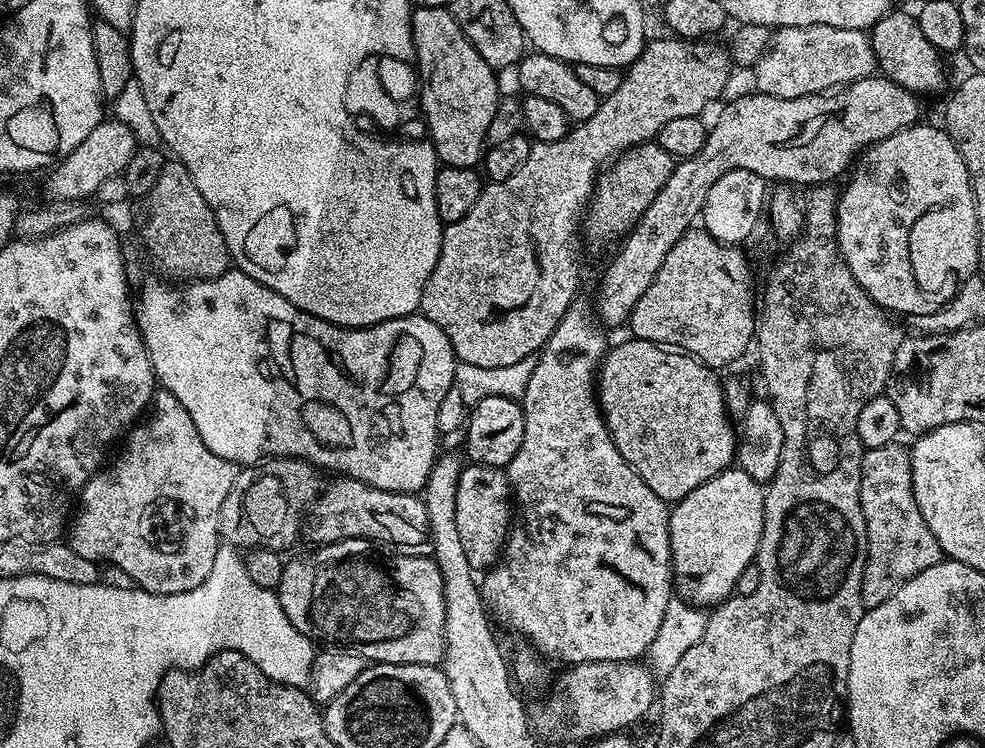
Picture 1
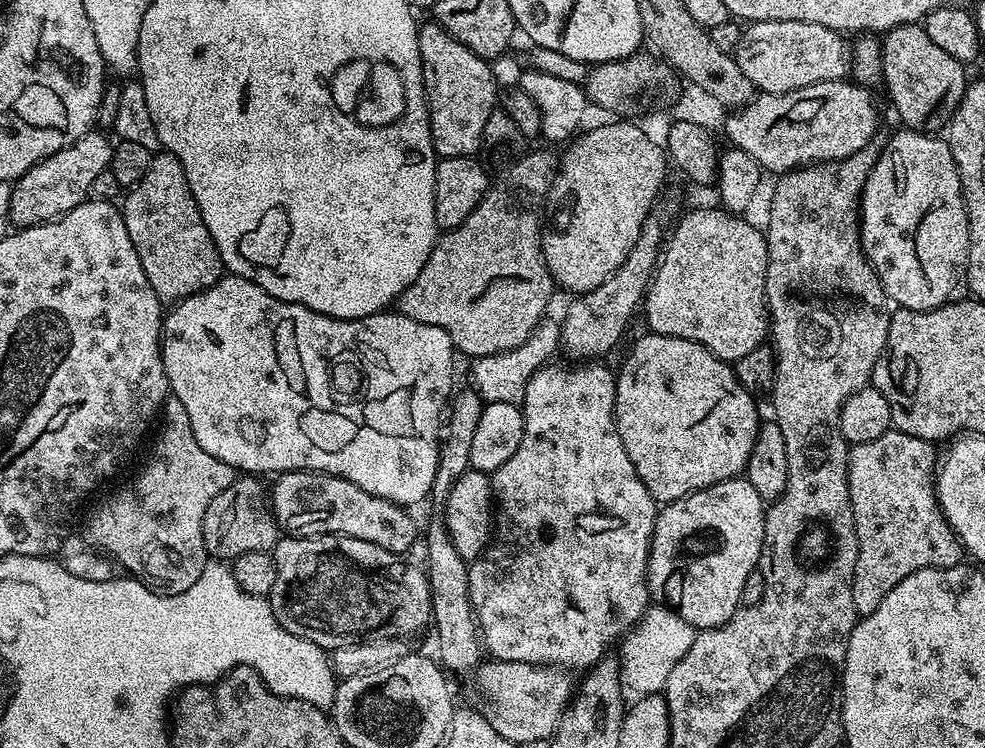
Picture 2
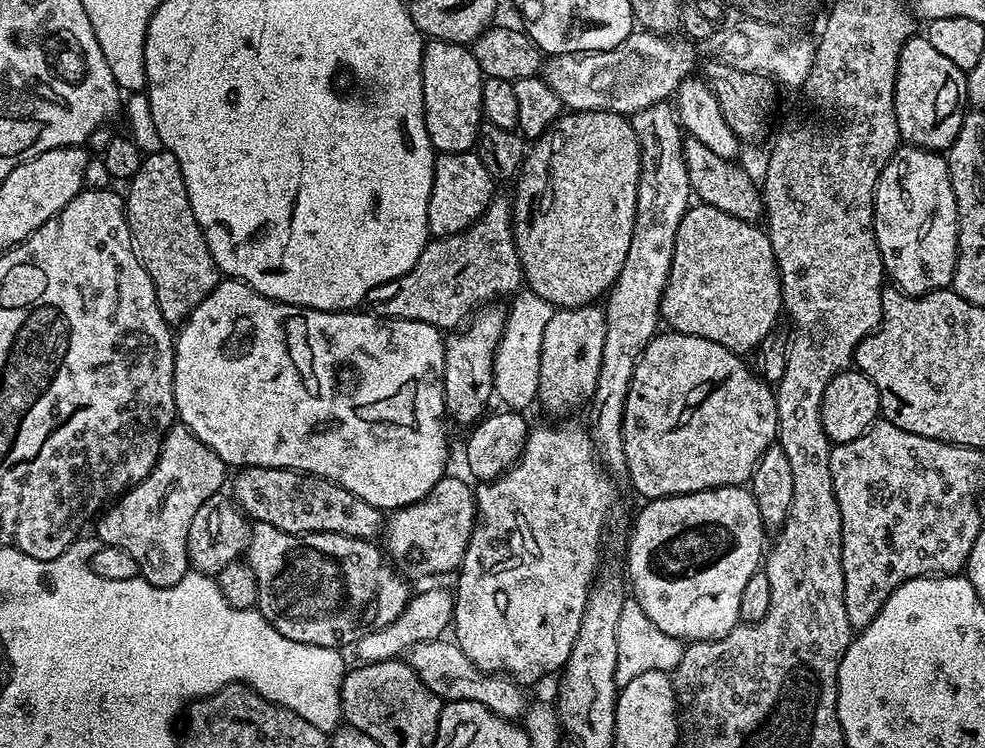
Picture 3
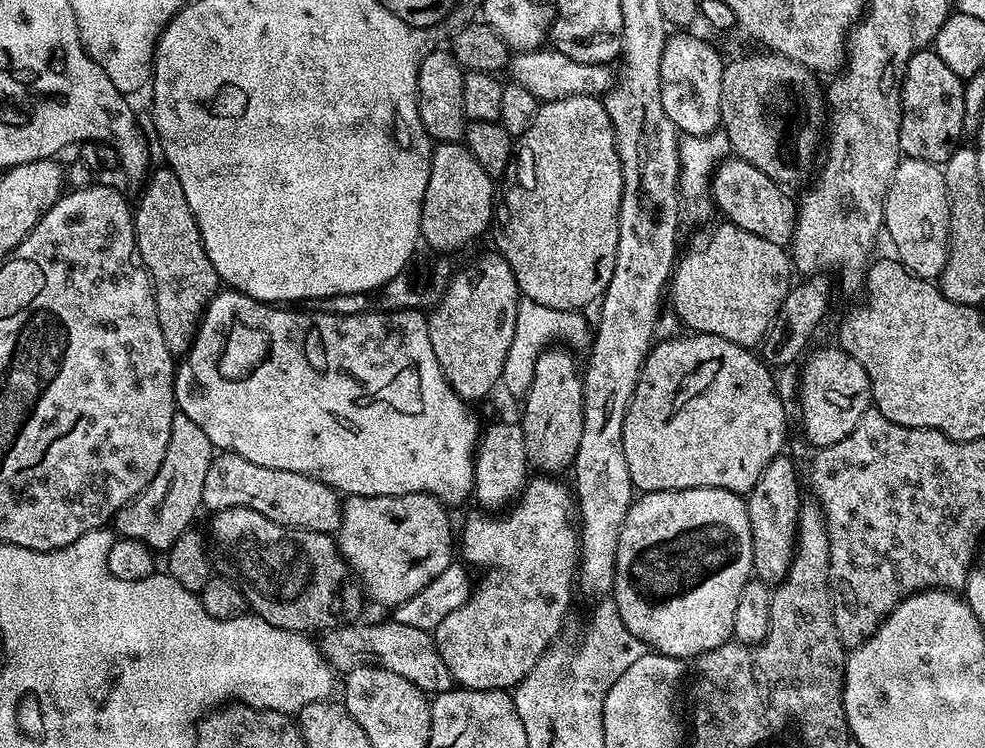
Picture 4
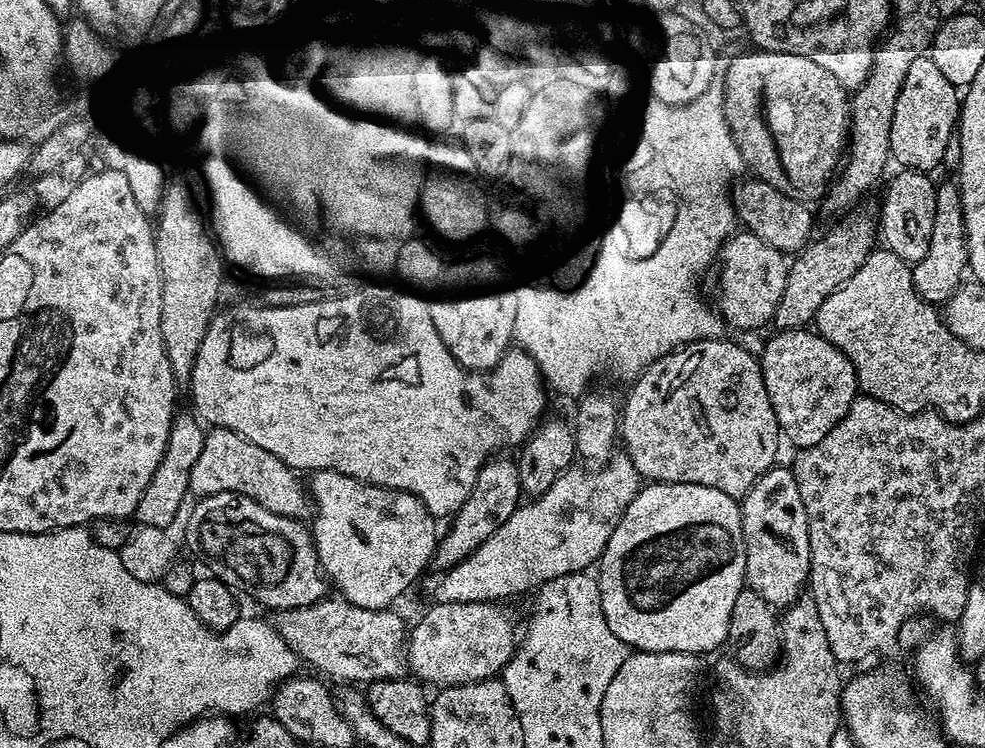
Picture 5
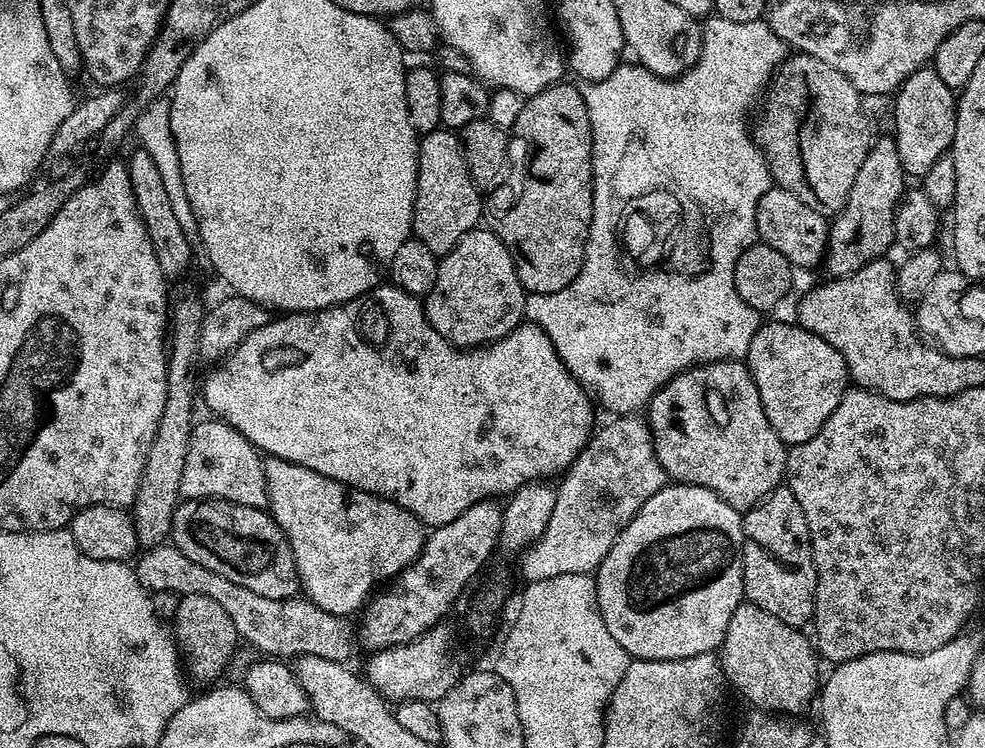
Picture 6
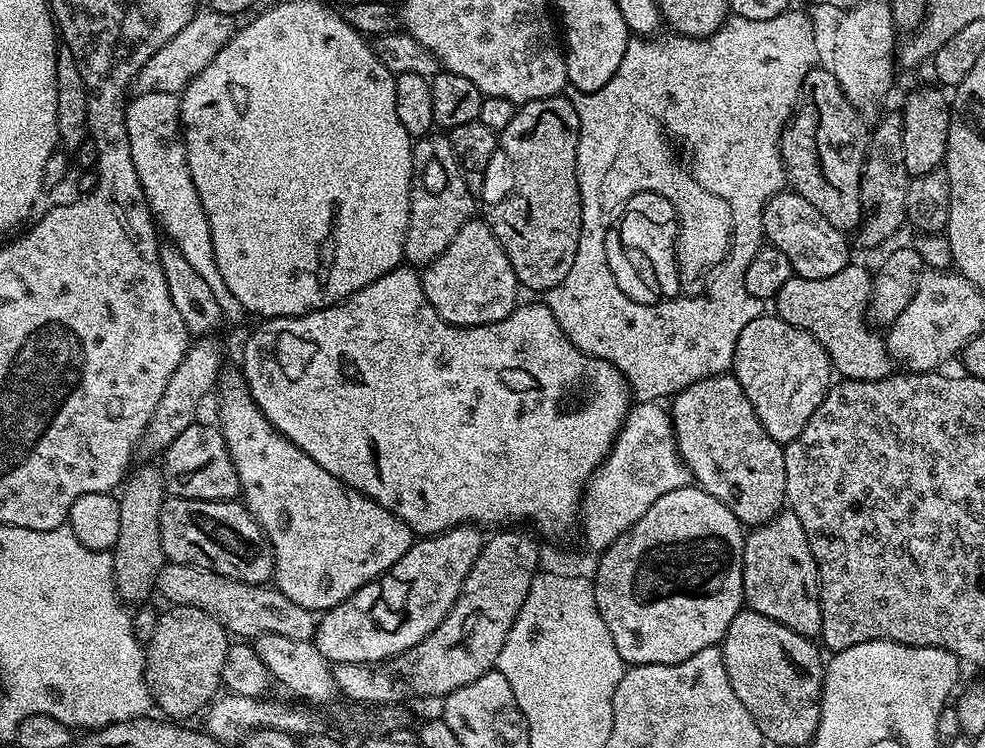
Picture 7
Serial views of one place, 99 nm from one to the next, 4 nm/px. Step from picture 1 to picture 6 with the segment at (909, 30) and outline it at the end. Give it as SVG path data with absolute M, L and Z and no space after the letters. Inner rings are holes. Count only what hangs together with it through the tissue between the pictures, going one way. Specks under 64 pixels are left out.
M935 67L919 68L895 93L896 132L894 139L898 146L898 158L904 167L905 177L923 178L937 162L950 152L956 129L957 93L942 78L938 78Z

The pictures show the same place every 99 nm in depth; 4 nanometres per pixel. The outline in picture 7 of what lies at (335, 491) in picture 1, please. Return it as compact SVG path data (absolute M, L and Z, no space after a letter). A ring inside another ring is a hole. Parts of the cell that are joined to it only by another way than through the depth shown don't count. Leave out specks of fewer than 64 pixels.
M195 422L187 426L163 451L162 459L164 487L169 497L181 496L187 500L236 500L240 496L240 479L234 470L234 462L228 453L224 436L215 423Z

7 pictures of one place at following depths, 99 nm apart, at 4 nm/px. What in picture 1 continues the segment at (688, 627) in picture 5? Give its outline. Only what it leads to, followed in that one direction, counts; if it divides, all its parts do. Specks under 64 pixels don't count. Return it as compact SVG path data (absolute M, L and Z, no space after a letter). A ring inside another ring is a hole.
M729 466L714 478L702 482L686 498L675 501L668 518L672 551L672 583L681 600L693 606L715 606L733 595L738 574L754 563L764 525L764 488L739 466Z

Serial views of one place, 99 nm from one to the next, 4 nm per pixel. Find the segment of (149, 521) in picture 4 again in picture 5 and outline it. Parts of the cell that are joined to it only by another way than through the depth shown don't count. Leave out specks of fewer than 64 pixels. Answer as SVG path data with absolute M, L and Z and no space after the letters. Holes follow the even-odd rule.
M177 415L173 419L172 429L168 435L168 445L162 454L162 462L158 470L154 470L154 478L150 478L150 486L146 486L135 511L135 515L140 516L141 525L167 529L168 523L179 514L180 507L184 504L184 495L189 495L190 492L188 487L190 470L194 470L194 462L198 462L198 454L202 454L205 435L205 429L195 415Z

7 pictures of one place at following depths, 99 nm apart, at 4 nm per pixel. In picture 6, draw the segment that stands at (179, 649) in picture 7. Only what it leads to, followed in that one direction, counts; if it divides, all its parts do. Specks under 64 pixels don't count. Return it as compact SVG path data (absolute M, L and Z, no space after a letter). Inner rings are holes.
M206 594L180 596L174 617L174 635L182 653L183 663L186 665L187 675L193 681L201 680L204 686L219 681L216 679L227 670L228 663L236 652L236 644L238 645L230 614L226 614L226 610L222 610L222 606L214 602L214 598L206 598Z

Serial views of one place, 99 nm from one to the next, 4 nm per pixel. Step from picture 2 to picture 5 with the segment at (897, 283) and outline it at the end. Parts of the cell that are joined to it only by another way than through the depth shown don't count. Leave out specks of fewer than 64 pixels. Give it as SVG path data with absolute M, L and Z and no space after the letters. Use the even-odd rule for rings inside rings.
M900 170L897 173L888 184L884 205L880 208L880 220L878 216L878 228L886 247L894 254L898 254L898 258L914 265L922 258L926 258L926 252L930 250L936 213L936 184L927 172Z

